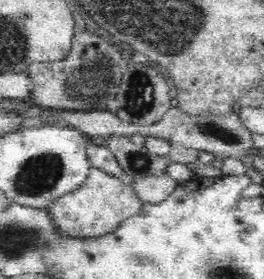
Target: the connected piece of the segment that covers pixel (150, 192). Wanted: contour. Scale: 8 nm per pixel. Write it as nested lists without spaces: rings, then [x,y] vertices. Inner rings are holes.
[[[167,172],[162,174],[148,174],[144,178],[138,176],[130,180],[134,191],[143,203],[158,204],[168,198],[178,183]]]

